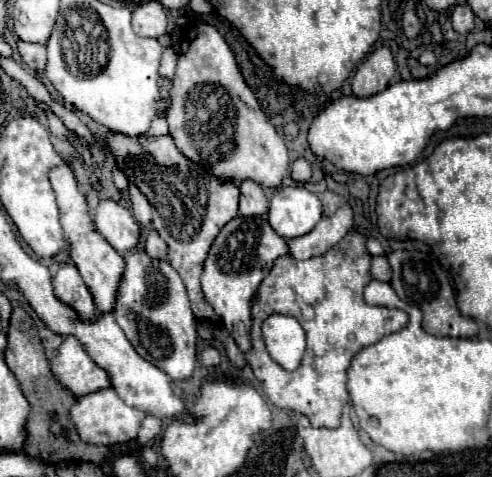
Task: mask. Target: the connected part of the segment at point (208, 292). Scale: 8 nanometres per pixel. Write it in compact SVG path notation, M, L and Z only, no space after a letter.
M232 218L216 236L206 262L202 270L202 292L206 296L206 302L214 308L214 312L222 318L224 326L236 340L242 352L250 348L250 298L254 296L260 280L268 276L272 262L278 256L284 256L288 252L286 240L280 238L266 218Z

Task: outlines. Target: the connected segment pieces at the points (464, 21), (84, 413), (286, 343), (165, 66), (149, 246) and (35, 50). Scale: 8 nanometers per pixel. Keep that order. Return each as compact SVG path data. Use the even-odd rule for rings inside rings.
M454 6L452 10L452 26L458 34L470 34L474 30L474 12L468 6Z
M104 388L104 390L98 390L98 392L92 392L92 394L86 394L86 396L78 398L70 406L68 416L72 418L76 432L84 442L110 446L110 444L122 444L122 442L134 440L138 436L140 424L142 424L146 414L138 408L132 408L132 406L124 404L112 388Z
M272 314L264 320L264 342L272 360L292 372L304 356L306 332L296 318Z
M172 44L164 46L164 54L162 54L162 62L160 62L160 76L162 78L172 78L174 76L174 68L176 68L176 60L178 60L178 54L174 52Z
M150 230L148 236L146 236L146 252L152 256L152 258L164 258L166 256L166 242L160 238L160 234L156 230Z
M18 40L16 46L28 68L32 68L36 72L44 70L44 66L46 66L46 46L44 44L32 44L32 42Z

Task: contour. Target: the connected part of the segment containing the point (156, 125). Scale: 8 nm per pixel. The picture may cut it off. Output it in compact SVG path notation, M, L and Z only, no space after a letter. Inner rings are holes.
M156 116L156 118L152 120L146 136L152 138L152 136L162 136L162 134L168 134L168 126L166 126L166 120L164 120L162 116Z

